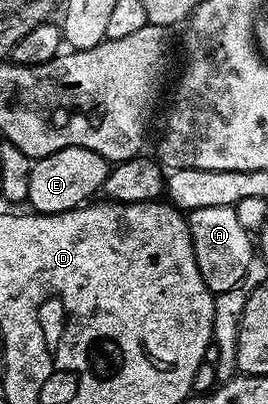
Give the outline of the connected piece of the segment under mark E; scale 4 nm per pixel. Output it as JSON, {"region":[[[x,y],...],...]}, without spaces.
{"region":[[[67,146],[33,161],[27,205],[38,214],[61,214],[74,210],[103,191],[109,173],[110,163],[98,152],[81,146]]]}

